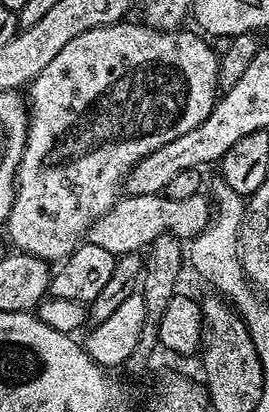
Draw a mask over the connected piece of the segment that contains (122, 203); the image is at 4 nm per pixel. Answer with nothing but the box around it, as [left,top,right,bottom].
[88,193,212,257]

